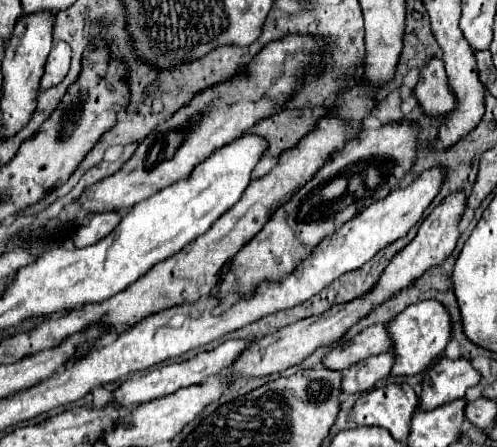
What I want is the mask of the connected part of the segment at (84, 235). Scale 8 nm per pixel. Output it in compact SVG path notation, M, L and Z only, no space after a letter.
M99 213L93 215L83 227L79 227L79 231L73 235L73 245L75 247L87 247L97 243L99 239L103 239L105 235L109 235L119 223L119 213Z

